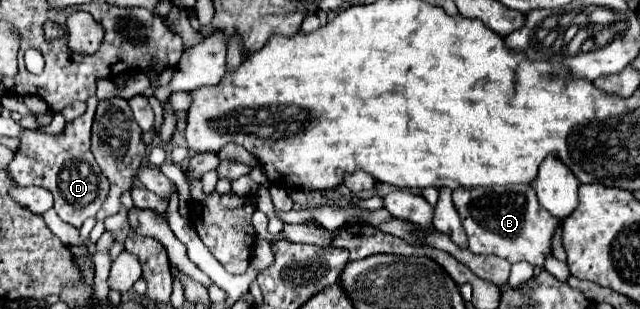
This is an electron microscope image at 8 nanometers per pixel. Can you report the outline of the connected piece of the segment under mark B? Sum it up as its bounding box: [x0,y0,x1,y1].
[452,185,558,267]

